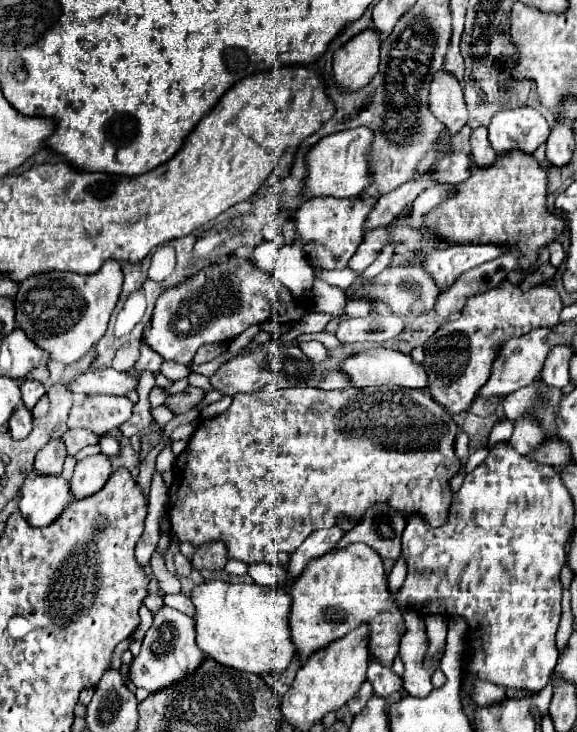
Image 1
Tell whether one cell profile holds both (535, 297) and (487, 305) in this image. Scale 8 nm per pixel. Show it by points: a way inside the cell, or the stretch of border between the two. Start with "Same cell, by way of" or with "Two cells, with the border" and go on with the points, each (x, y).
Same cell, by way of (507, 301)

